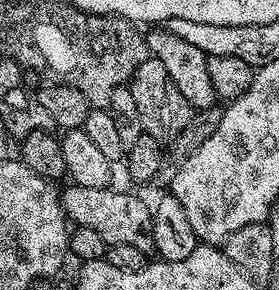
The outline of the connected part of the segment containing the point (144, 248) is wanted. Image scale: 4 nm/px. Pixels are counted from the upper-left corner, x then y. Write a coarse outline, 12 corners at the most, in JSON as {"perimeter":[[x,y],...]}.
{"perimeter":[[61,190],[75,226],[155,254],[153,210],[135,192]]}

